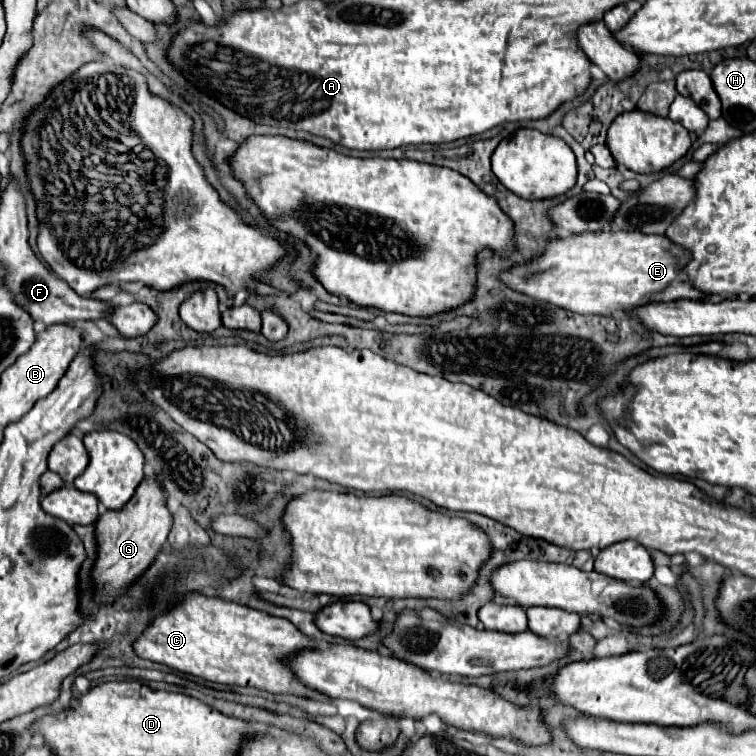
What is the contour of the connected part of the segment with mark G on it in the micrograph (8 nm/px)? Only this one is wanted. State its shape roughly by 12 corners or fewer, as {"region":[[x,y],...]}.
{"region":[[143,480],[95,522],[91,588],[113,604],[171,530],[159,482]]}

